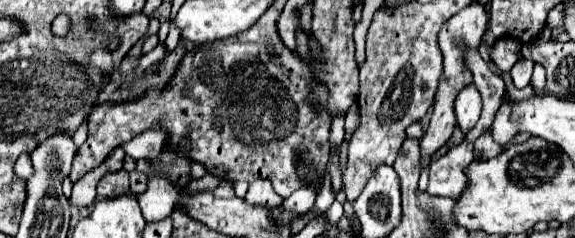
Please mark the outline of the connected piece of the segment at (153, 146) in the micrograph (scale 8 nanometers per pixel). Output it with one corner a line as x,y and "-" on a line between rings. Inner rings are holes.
165,127
147,129
147,131
139,133
135,139
131,139
129,143
125,143
123,149
133,159
145,159
145,157
155,155
155,151
159,147
163,147
163,143
167,141
167,137
169,137
169,133
167,133

